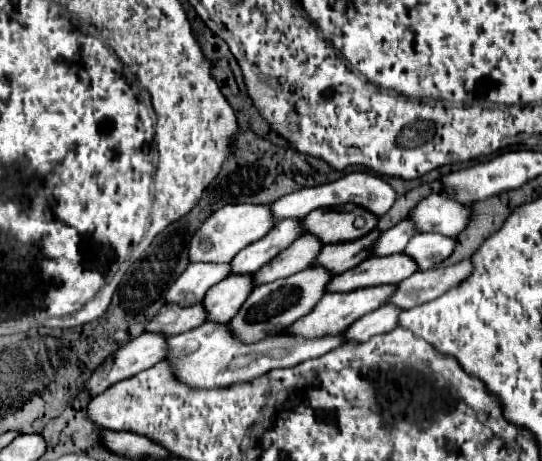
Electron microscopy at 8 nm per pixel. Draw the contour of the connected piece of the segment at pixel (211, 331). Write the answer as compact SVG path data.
M203 322L201 326L177 334L169 340L169 360L173 362L173 370L177 372L177 378L187 380L189 386L201 386L201 388L217 388L217 386L231 386L235 382L249 382L273 368L289 368L297 366L309 358L317 358L327 354L329 350L339 348L345 342L345 332L333 334L333 336L321 336L321 338L301 338L295 334L279 332L269 334L259 342L243 344L229 328L229 324L221 322Z

